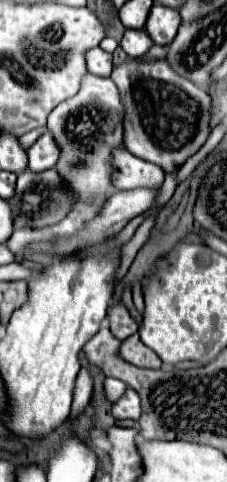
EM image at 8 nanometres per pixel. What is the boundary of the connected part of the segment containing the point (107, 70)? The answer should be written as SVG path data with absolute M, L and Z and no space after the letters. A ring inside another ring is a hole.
M91 48L87 52L87 68L91 74L95 76L109 76L113 70L113 62L111 62L111 54L101 50L101 48Z

